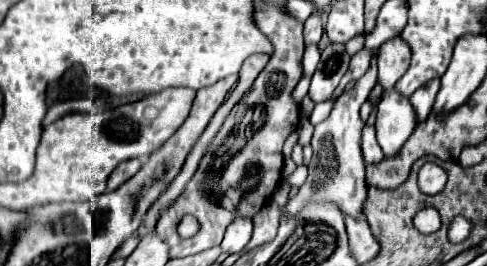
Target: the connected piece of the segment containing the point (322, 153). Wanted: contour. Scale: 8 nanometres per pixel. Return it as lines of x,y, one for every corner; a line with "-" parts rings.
377,52
371,58
369,72
365,72
349,92
341,94
335,100
335,108
329,114
329,118
315,126
311,138
313,158
311,164
307,166
309,176
305,184
299,188
299,192
293,198
289,198
285,206
281,206
281,216
297,216
307,204
313,202
333,202
345,216
351,216
355,220
363,218
367,184
365,184
365,160
361,152
361,132
365,128
365,122
359,118
359,108
369,98
375,84
377,84

